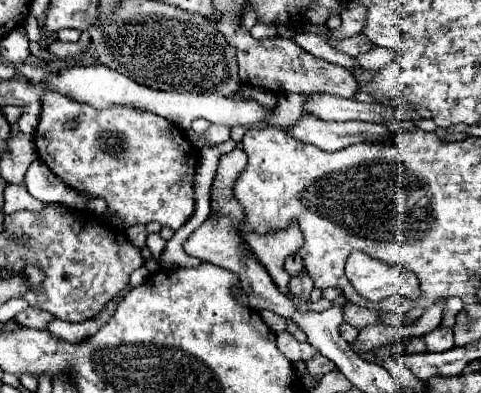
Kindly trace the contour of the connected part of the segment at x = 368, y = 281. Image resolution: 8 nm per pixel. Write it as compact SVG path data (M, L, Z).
M352 252L346 262L346 276L356 292L370 301L388 296L418 298L416 276L400 266L390 266L362 252Z

